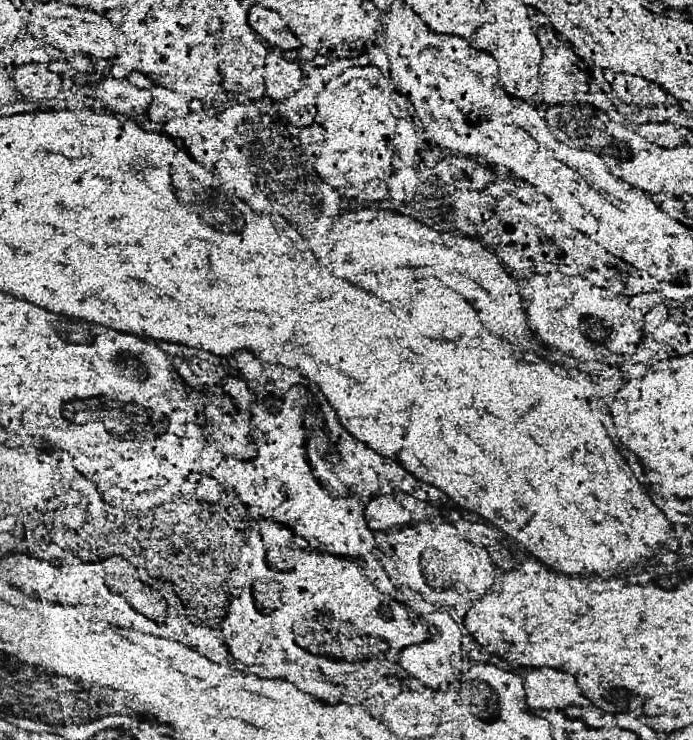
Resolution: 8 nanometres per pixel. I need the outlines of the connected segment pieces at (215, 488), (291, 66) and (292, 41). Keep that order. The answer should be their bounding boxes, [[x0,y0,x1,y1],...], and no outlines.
[[195,476,221,502],[265,51,304,100],[249,4,301,51]]

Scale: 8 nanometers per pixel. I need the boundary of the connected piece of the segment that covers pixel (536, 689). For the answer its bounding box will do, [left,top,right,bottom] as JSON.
[525,668,587,710]

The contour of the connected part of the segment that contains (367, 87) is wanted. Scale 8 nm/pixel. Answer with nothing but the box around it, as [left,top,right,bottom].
[299,66,397,198]

